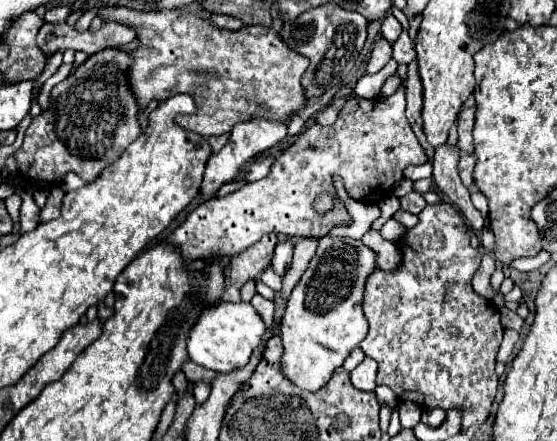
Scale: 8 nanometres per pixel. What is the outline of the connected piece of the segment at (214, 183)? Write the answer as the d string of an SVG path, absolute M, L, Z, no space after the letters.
M254 118L254 120L250 120L250 122L240 122L240 124L236 124L234 130L232 130L232 136L230 136L230 140L228 140L228 144L226 144L220 152L216 152L216 154L212 154L212 156L208 158L208 162L206 162L206 172L204 172L204 182L202 182L202 186L200 186L200 196L202 196L204 200L214 198L214 196L218 194L220 186L224 186L226 182L236 180L236 178L240 176L242 168L252 162L252 158L256 158L258 154L262 154L262 152L266 152L268 148L276 146L280 140L284 140L284 136L286 136L286 126L288 126L286 122L270 122L270 120L264 120L264 118Z

